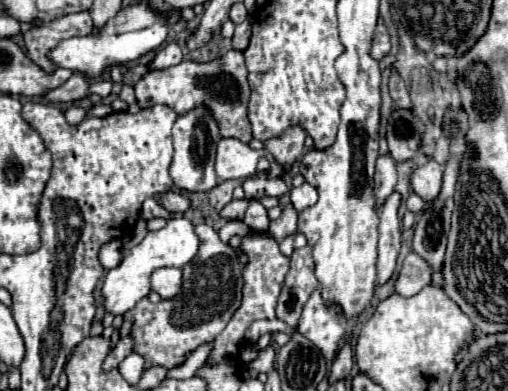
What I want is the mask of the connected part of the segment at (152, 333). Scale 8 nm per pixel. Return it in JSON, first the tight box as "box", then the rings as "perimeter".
{"box":[125,224,243,368],"perimeter":[[[197,224],[195,232],[201,244],[195,260],[183,266],[183,294],[159,304],[143,298],[135,308],[125,312],[125,320],[133,320],[131,334],[135,338],[135,352],[145,358],[145,366],[161,364],[165,368],[175,368],[183,364],[189,352],[217,338],[225,330],[241,304],[243,274],[235,250],[223,244],[217,230],[209,224]]]}

